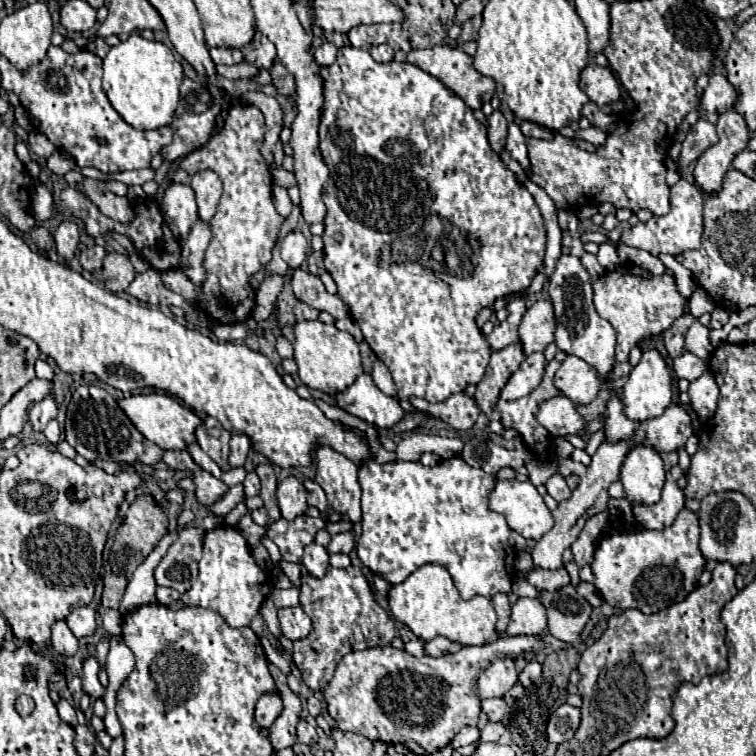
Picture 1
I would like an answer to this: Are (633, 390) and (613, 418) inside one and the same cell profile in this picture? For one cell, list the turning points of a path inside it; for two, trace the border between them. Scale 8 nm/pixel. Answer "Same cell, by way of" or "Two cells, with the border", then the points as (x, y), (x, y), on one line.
Two cells, with the border (620, 390), (621, 399), (624, 403), (624, 410), (626, 411), (626, 416), (628, 416), (628, 418), (631, 418), (632, 420), (639, 420), (643, 423)

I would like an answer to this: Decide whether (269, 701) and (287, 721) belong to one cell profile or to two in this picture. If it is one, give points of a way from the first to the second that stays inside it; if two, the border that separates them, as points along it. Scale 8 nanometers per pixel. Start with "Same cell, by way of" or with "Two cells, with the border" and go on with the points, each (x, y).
Two cells, with the border (269, 729), (272, 727), (274, 720), (276, 720), (276, 718), (280, 716), (282, 710), (284, 709), (281, 694), (277, 691)

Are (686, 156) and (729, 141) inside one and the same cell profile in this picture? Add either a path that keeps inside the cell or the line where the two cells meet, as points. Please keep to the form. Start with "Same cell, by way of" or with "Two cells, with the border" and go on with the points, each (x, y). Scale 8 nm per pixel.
Two cells, with the border (696, 161), (709, 147), (712, 147), (714, 144), (718, 143), (719, 138), (716, 132), (715, 125)

